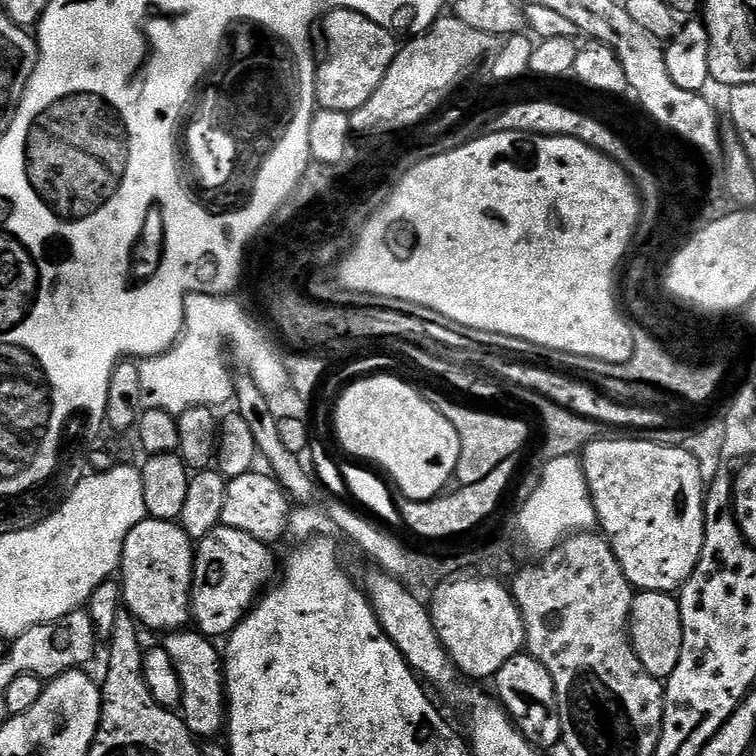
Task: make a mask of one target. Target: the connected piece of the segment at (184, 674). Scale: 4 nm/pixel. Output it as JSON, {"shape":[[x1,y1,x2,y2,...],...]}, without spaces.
{"shape":[[181,630,167,633,163,637,162,647,174,662,174,670,180,683,180,707,178,715,197,738,216,738,226,728,226,689,222,652,215,648,213,641,195,630]]}

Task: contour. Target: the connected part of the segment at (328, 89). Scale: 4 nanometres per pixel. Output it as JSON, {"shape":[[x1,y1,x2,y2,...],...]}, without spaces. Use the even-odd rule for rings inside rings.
{"shape":[[335,8,319,21,315,96,319,109,352,113,370,100,400,49,395,33,350,8]]}

